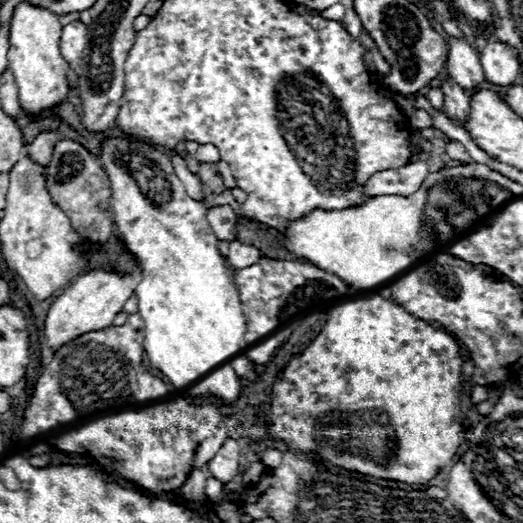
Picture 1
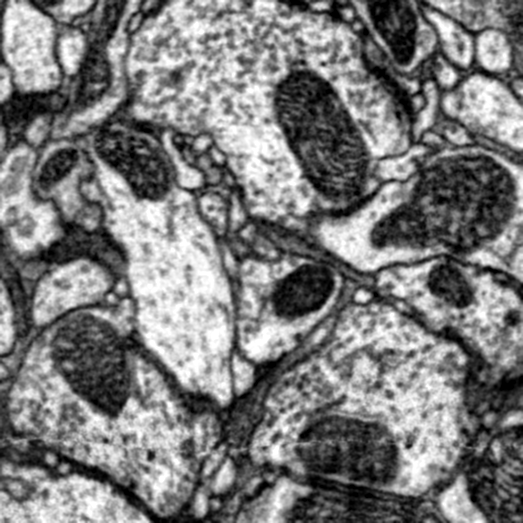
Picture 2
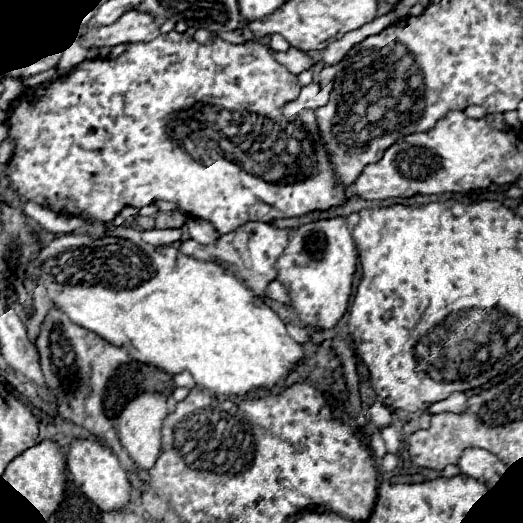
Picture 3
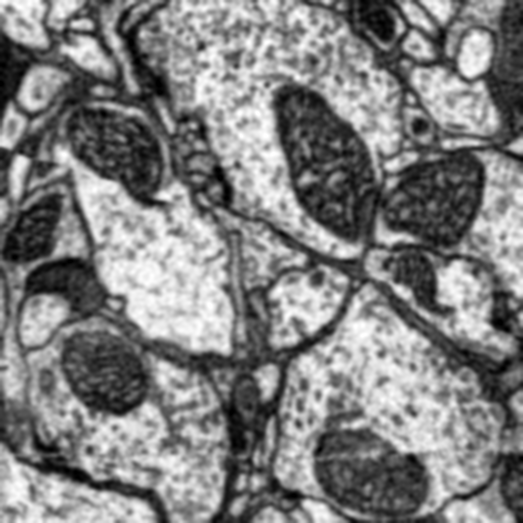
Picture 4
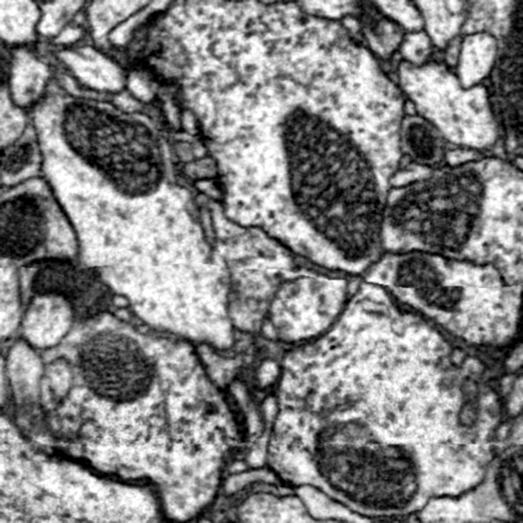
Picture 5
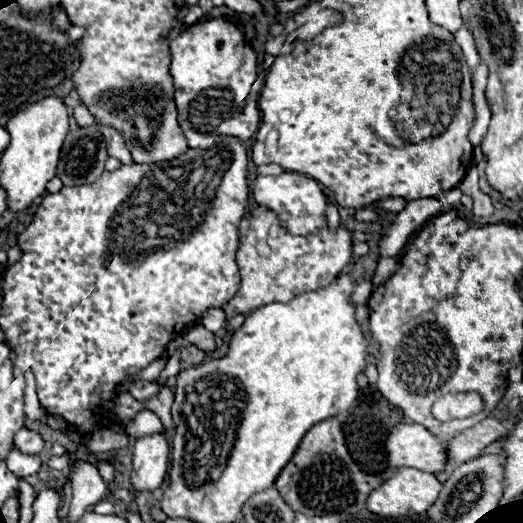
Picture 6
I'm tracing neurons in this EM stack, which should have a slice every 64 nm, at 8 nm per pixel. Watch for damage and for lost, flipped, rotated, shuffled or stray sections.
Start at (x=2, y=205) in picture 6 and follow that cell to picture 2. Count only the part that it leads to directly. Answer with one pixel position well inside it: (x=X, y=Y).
(x=447, y=75)

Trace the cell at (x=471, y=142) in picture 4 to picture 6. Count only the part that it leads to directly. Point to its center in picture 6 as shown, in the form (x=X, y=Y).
(x=82, y=115)

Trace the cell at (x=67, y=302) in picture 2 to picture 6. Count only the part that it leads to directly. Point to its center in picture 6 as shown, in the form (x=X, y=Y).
(x=409, y=444)

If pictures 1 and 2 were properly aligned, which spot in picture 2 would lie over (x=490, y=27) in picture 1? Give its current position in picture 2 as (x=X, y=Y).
(x=486, y=13)

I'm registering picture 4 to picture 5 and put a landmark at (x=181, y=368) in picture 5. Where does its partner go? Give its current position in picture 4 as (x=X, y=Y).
(x=180, y=374)

